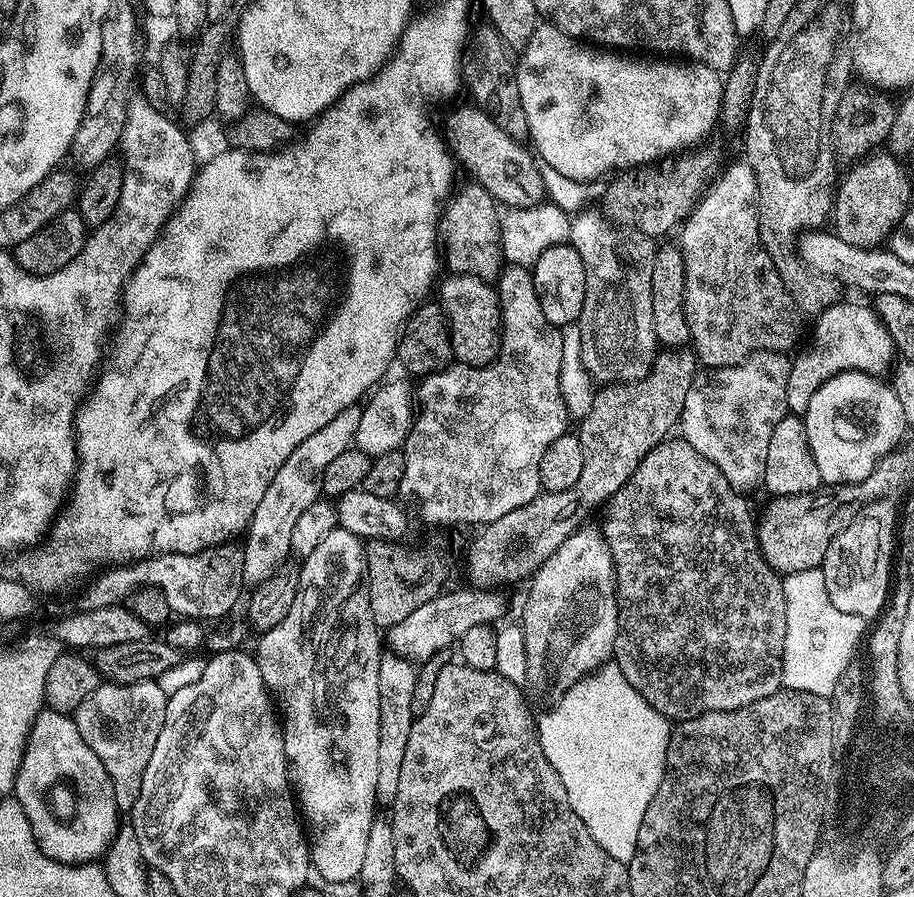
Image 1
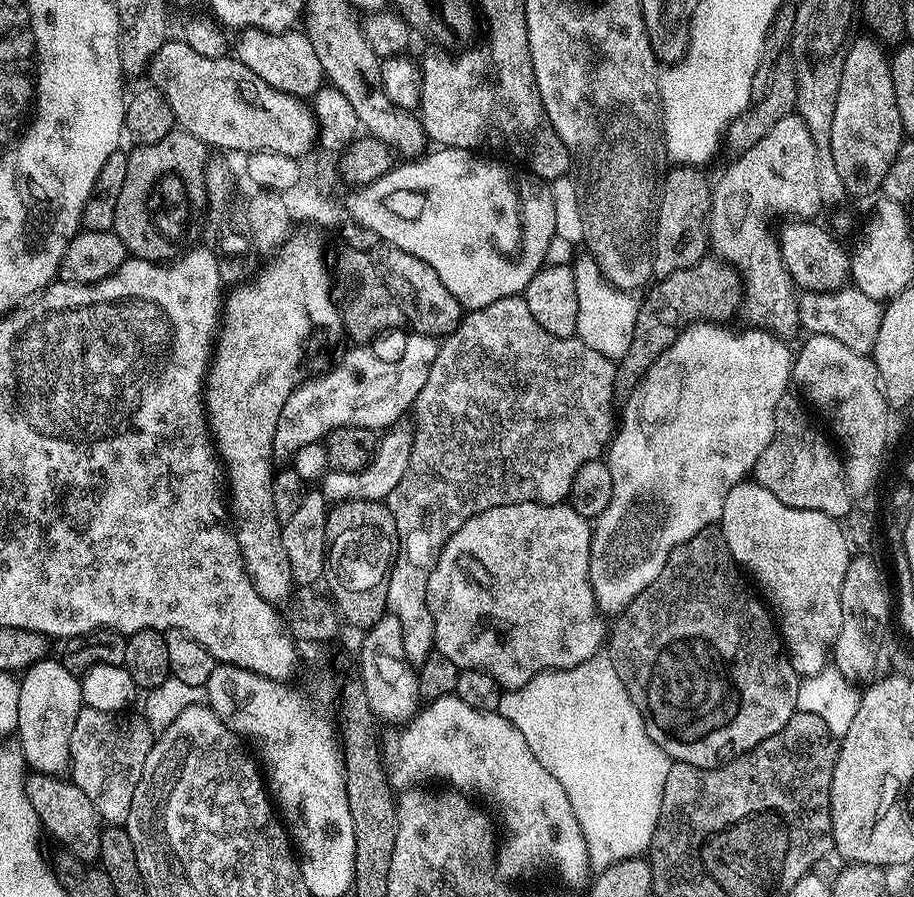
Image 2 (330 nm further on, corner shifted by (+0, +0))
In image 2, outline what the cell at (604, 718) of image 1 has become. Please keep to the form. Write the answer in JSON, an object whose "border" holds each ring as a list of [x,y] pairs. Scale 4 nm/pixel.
{"border":[[[597,654],[591,656],[586,662],[582,662],[573,668],[564,668],[561,672],[543,672],[535,676],[526,686],[513,688],[505,691],[500,697],[500,706],[498,709],[500,716],[506,718],[526,738],[526,746],[534,750],[534,758],[562,782],[562,790],[566,790],[566,798],[570,798],[570,806],[578,818],[578,826],[582,826],[582,834],[586,838],[588,847],[588,863],[593,869],[609,868],[614,866],[614,862],[629,860],[635,856],[643,857],[652,847],[652,835],[658,826],[658,818],[662,810],[662,790],[666,786],[666,774],[670,770],[673,761],[665,754],[660,747],[646,734],[646,726],[626,690],[622,686],[622,678],[618,678],[618,670],[614,670],[611,659],[607,655]]]}

